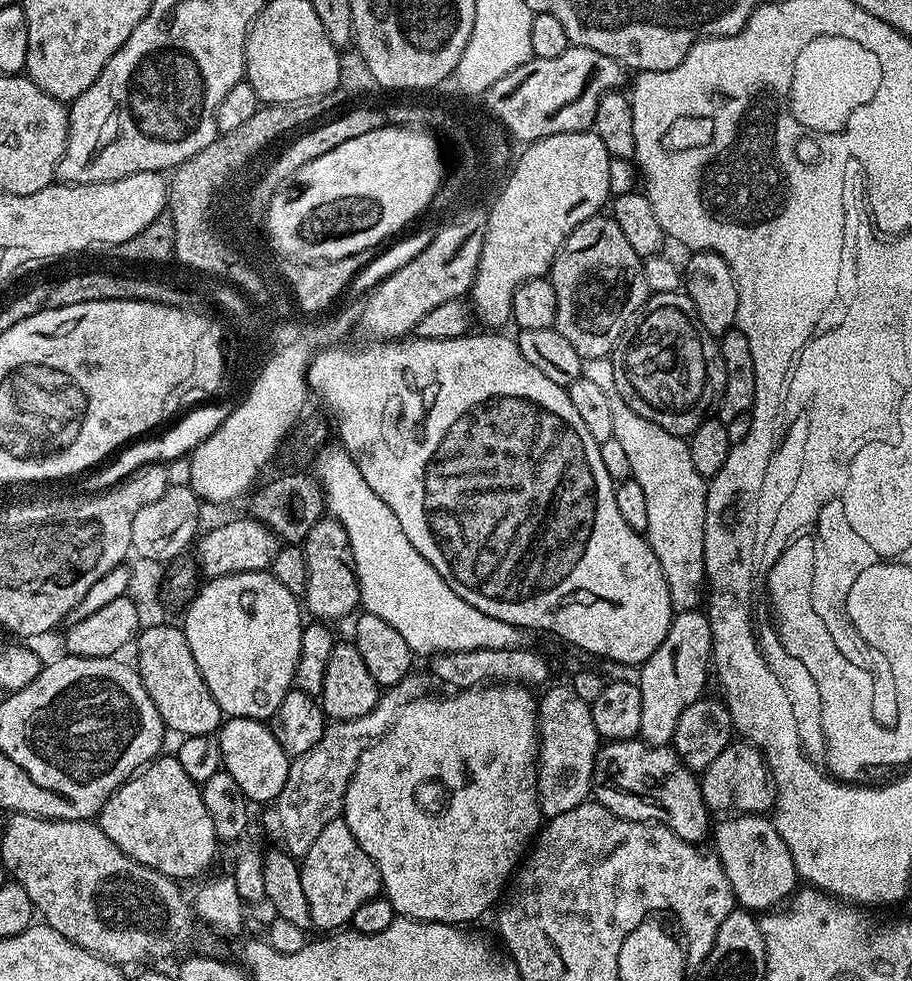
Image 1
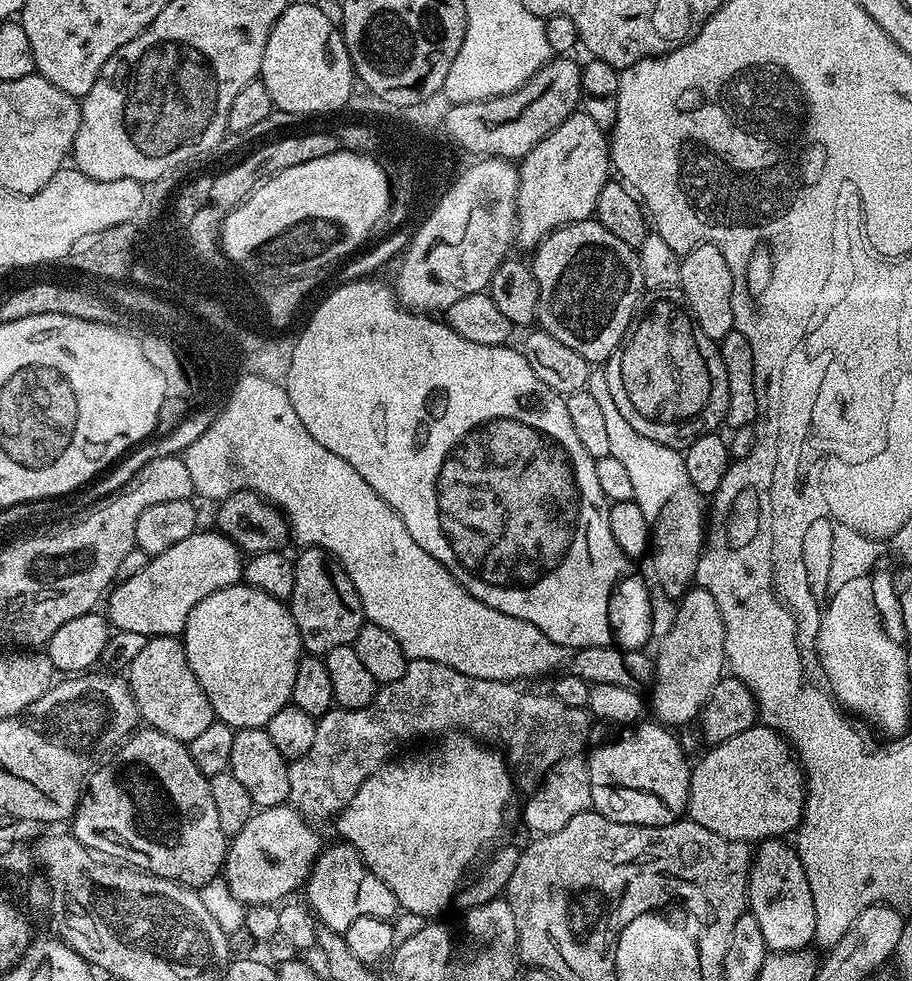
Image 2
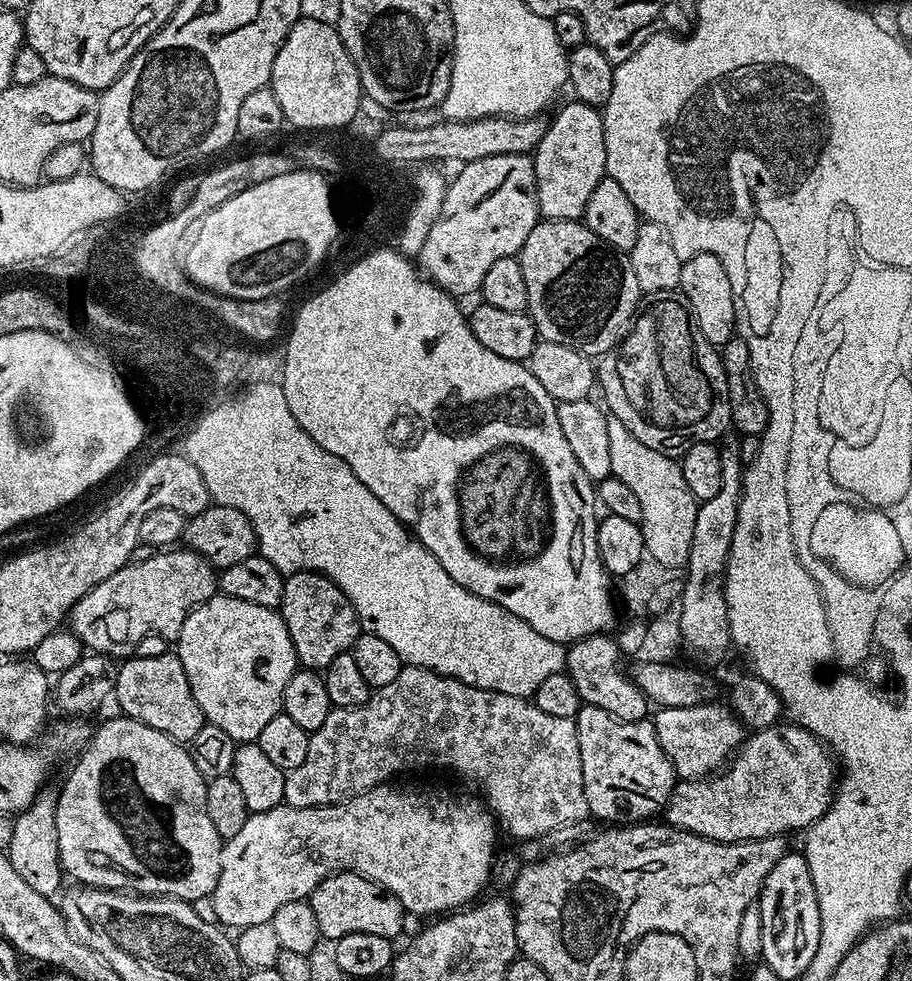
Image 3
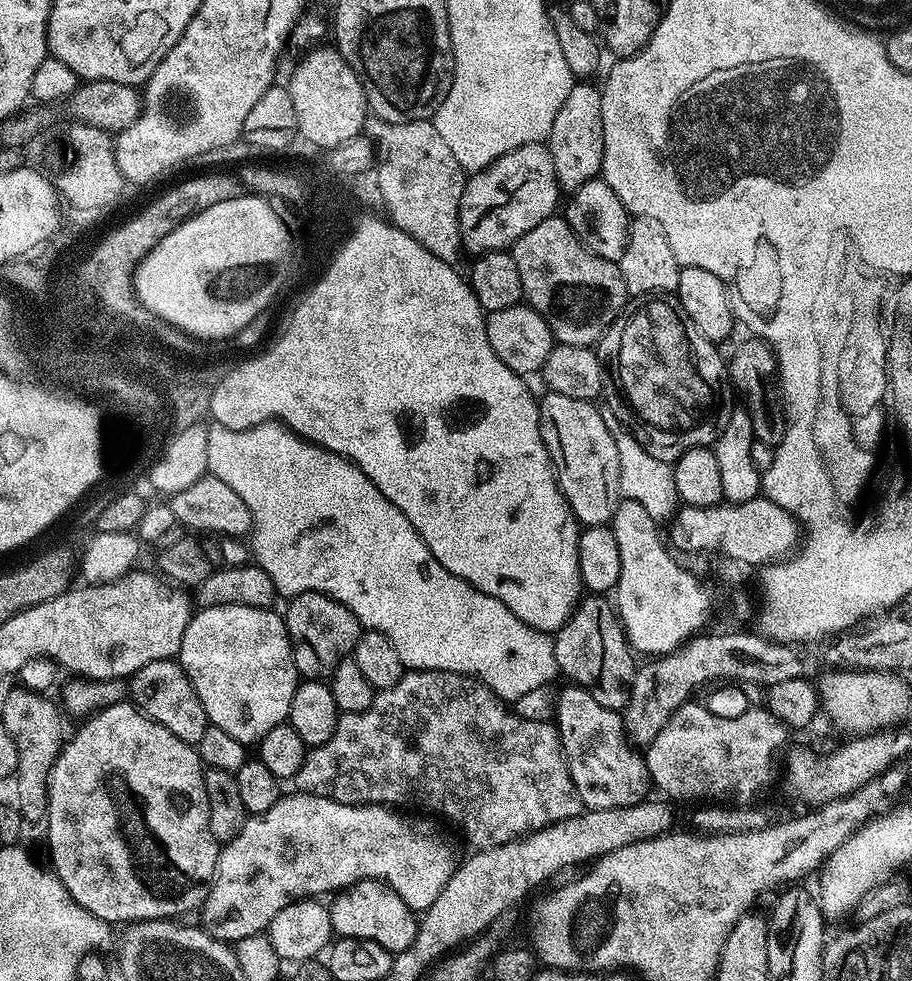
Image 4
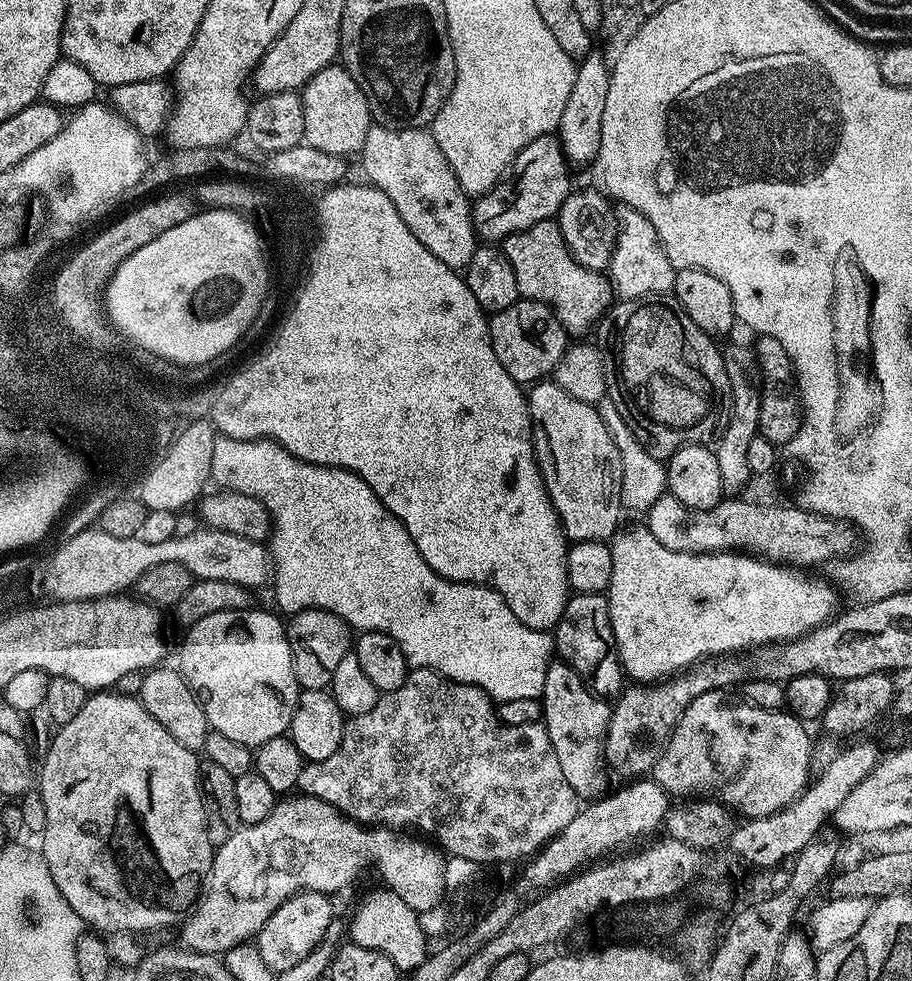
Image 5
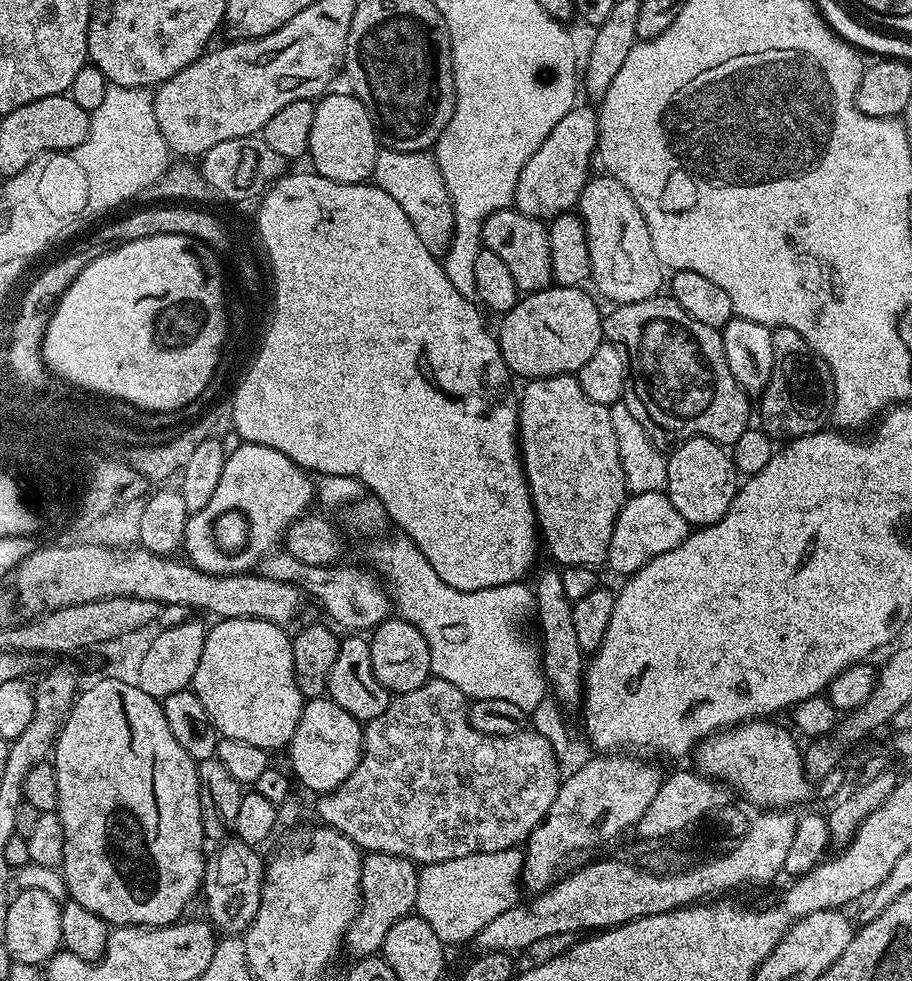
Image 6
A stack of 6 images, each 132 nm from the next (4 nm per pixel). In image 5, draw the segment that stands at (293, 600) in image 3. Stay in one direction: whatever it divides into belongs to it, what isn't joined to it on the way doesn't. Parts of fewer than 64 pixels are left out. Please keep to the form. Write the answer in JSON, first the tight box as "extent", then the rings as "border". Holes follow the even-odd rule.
{"extent":[286,608,353,691],"border":[[[307,608],[304,612],[295,613],[287,621],[286,627],[296,681],[301,689],[325,691],[332,683],[338,662],[342,662],[342,658],[346,658],[353,647],[353,629],[338,614],[321,608]]]}

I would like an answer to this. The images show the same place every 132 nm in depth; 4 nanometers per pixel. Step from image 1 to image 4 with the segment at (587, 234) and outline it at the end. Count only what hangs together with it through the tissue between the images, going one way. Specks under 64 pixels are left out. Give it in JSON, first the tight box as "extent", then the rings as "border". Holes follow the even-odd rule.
{"extent":[510,214,630,348],"border":[[[554,214],[538,222],[534,230],[526,230],[526,234],[516,240],[510,251],[518,262],[518,274],[522,274],[522,290],[526,304],[542,316],[559,343],[583,348],[595,345],[595,340],[615,322],[616,315],[625,311],[624,303],[629,303],[630,297],[619,263],[591,252],[576,237],[563,215]]]}

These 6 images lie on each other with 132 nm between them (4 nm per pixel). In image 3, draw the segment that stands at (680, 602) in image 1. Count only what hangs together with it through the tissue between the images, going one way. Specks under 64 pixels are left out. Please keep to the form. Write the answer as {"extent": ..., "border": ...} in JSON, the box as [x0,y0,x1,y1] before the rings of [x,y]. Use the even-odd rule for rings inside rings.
{"extent":[605,411,698,570],"border":[[[605,411],[606,435],[610,437],[610,466],[612,475],[617,476],[638,498],[642,506],[639,526],[644,535],[644,551],[650,553],[655,561],[667,570],[683,569],[688,563],[690,542],[694,538],[694,518],[698,501],[690,494],[686,478],[682,478],[680,460],[675,455],[650,450],[622,426],[616,415]]]}

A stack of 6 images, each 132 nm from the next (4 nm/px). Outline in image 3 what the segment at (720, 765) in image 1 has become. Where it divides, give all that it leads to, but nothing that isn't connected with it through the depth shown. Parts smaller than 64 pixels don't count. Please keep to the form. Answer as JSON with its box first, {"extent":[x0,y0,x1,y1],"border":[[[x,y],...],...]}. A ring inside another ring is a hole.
{"extent":[662,722,838,844],"border":[[[777,722],[768,728],[757,728],[745,735],[742,745],[727,761],[723,770],[701,776],[700,779],[681,779],[662,816],[671,827],[693,832],[707,840],[733,844],[743,840],[761,840],[784,836],[788,832],[807,830],[832,805],[838,783],[838,768],[831,751],[814,734],[791,722]]]}

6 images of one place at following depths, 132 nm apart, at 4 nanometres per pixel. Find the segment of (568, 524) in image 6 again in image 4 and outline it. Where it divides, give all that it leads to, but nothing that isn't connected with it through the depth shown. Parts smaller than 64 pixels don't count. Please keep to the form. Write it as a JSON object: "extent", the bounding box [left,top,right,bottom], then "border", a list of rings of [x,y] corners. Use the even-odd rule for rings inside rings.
{"extent":[538,391,622,525],"border":[[[550,391],[543,395],[538,400],[540,433],[562,494],[581,525],[607,525],[622,499],[614,434],[606,430],[606,422],[602,422],[602,414],[593,401],[566,398],[566,394]]]}

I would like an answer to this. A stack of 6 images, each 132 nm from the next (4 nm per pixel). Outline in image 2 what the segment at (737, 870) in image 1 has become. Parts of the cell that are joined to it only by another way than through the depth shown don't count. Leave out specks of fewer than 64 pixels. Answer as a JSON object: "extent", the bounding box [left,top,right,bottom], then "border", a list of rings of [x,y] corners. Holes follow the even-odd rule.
{"extent":[748,839,816,953],"border":[[[783,839],[761,840],[755,845],[754,855],[752,857],[752,868],[748,872],[748,908],[750,914],[754,918],[758,918],[758,926],[762,929],[762,938],[766,942],[769,953],[773,952],[798,952],[809,947],[816,938],[816,923],[814,922],[814,898],[810,894],[810,882],[806,882],[806,870],[800,861],[800,855],[796,852],[795,847],[791,843],[785,842]]]}

